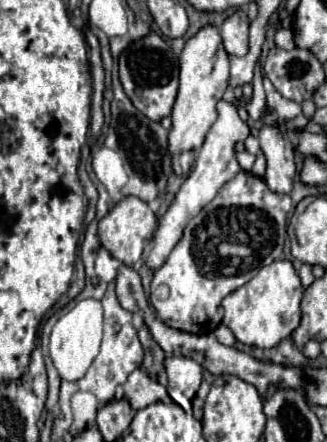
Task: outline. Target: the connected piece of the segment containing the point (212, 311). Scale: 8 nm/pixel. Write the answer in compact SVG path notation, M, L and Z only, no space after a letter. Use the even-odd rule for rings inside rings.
M239 171L229 179L217 197L189 221L183 239L171 251L167 263L153 273L149 301L157 317L179 331L213 333L221 323L221 301L245 285L261 267L271 265L283 257L287 215L291 211L291 197L287 193L271 191L261 177ZM221 243L247 245L251 255L237 255L235 251L219 251ZM227 267L237 267L235 275L227 275Z

